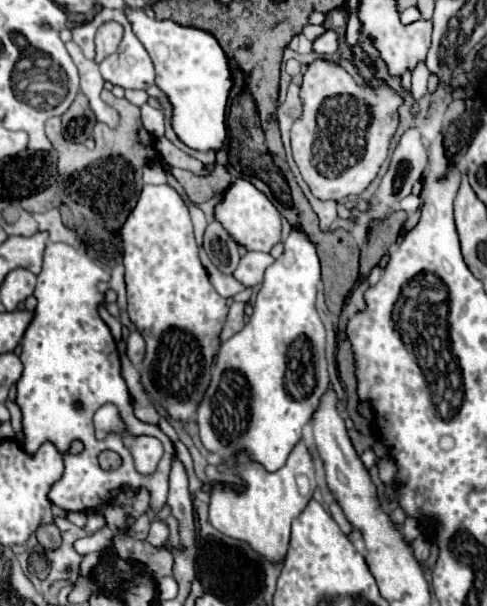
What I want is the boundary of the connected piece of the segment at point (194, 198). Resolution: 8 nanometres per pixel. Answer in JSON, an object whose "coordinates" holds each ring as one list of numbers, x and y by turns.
{"coordinates":[[217,162,207,166,207,170,209,170,207,176,197,176,189,170,173,168,167,164,165,164,165,170,169,170,175,180,179,180,183,190,189,194,191,202,195,202,195,204,201,204,217,194,223,194,229,188,229,184,233,182,233,176]]}

